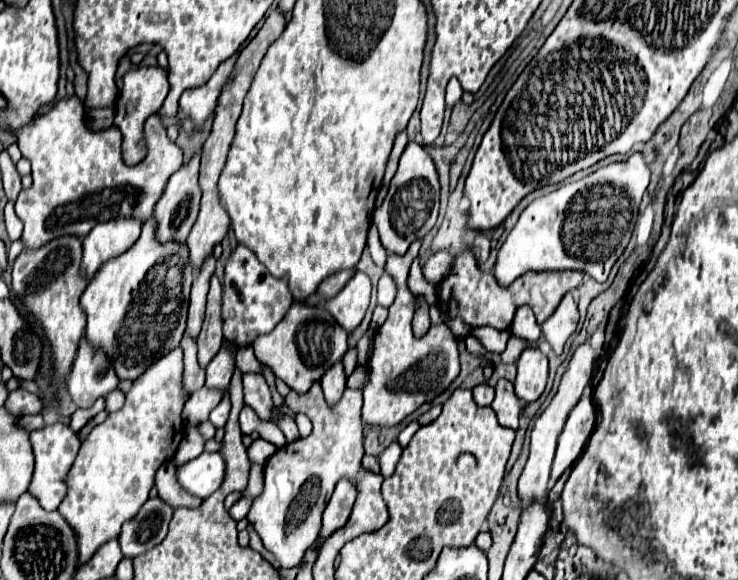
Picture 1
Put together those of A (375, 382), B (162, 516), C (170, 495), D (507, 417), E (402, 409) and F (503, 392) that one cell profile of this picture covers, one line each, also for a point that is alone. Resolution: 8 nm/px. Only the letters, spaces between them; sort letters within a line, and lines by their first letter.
A E
B
C
D F

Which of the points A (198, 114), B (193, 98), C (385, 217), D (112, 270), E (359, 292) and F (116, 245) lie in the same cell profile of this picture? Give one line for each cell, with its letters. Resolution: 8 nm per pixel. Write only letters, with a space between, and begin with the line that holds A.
A B
C
D
E
F

